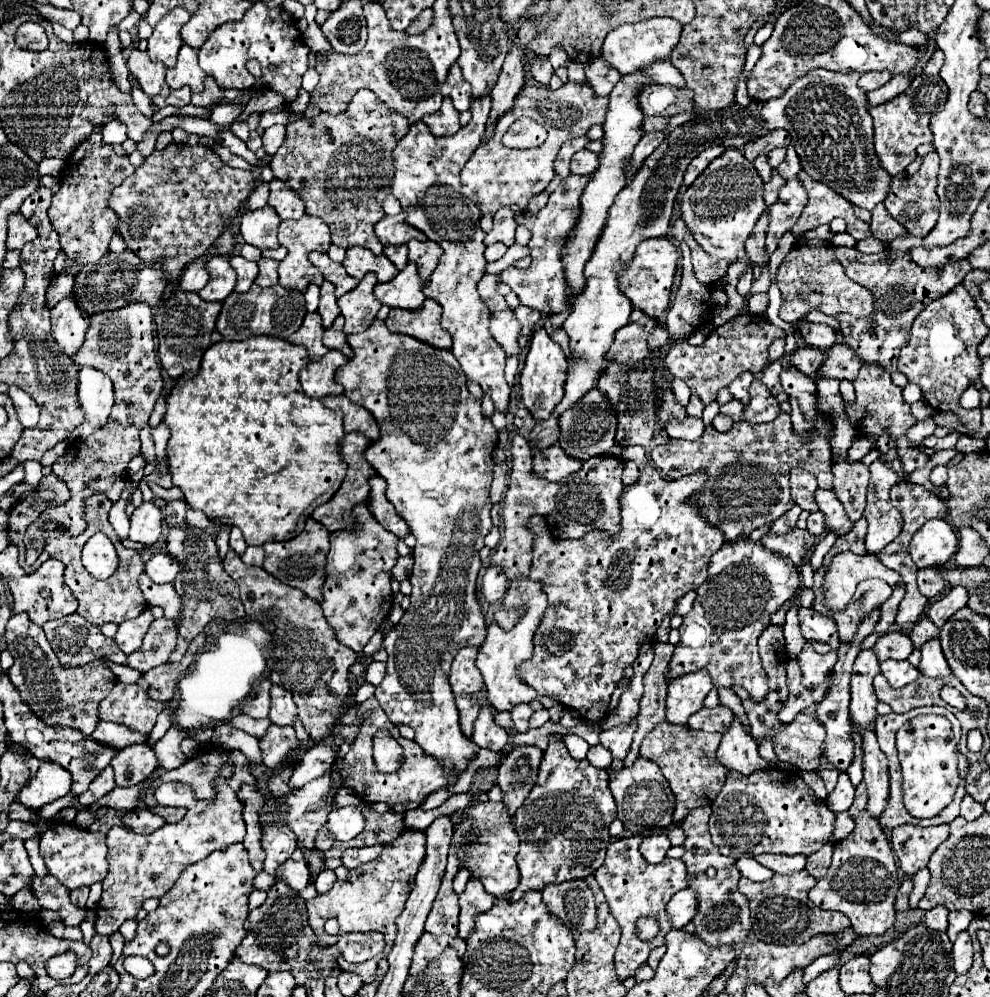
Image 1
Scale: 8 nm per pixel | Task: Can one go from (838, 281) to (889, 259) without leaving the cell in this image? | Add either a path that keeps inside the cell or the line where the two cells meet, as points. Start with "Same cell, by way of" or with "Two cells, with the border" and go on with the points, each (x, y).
Two cells, with the border (835, 247), (834, 254), (842, 265), (846, 276), (863, 287), (869, 288), (872, 294), (874, 294), (874, 309)

